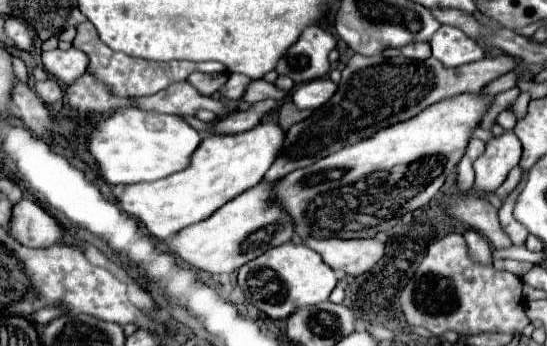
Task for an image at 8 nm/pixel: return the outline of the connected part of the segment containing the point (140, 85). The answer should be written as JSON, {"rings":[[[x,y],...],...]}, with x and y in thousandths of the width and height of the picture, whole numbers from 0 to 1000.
{"rings":[[[154,64],[154,75],[143,75],[139,81],[143,98],[139,98],[139,116],[135,116],[135,139],[150,145],[161,156],[165,168],[165,185],[161,185],[161,202],[179,225],[179,231],[190,231],[190,243],[197,243],[197,254],[205,260],[205,272],[212,277],[278,277],[293,260],[300,260],[303,249],[311,249],[314,237],[329,237],[329,231],[340,231],[351,208],[410,208],[413,191],[402,185],[402,179],[271,179],[271,173],[256,173],[256,168],[241,168],[241,162],[230,162],[227,150],[208,150],[205,139],[197,139],[176,81],[165,69],[165,64]]]}

